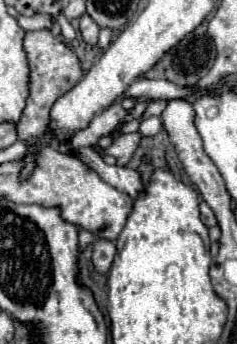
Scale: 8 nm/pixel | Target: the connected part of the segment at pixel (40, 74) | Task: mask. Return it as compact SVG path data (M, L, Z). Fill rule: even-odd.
M37 30L37 32L27 32L25 34L25 52L31 68L31 90L29 90L29 100L25 106L25 112L17 124L17 136L19 140L29 140L41 132L47 132L51 124L51 108L57 98L67 94L81 78L83 78L83 68L77 58L77 54L65 46L51 30Z

